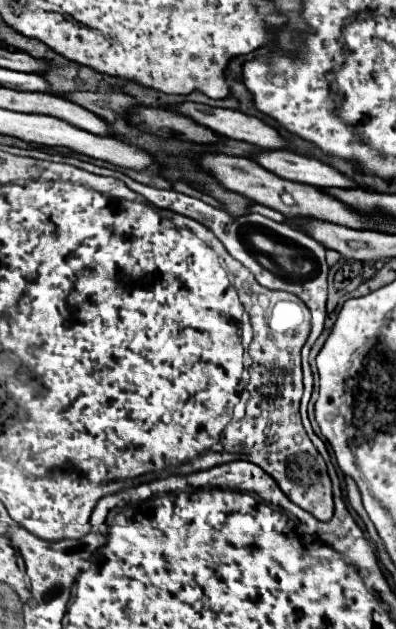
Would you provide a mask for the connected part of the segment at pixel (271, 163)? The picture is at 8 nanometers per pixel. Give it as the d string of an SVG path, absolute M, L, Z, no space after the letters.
M261 151L261 155L257 155L257 163L283 179L305 183L305 185L315 185L323 189L327 187L357 189L359 187L355 181L351 181L347 175L343 175L335 167L319 159L297 155L291 151Z

